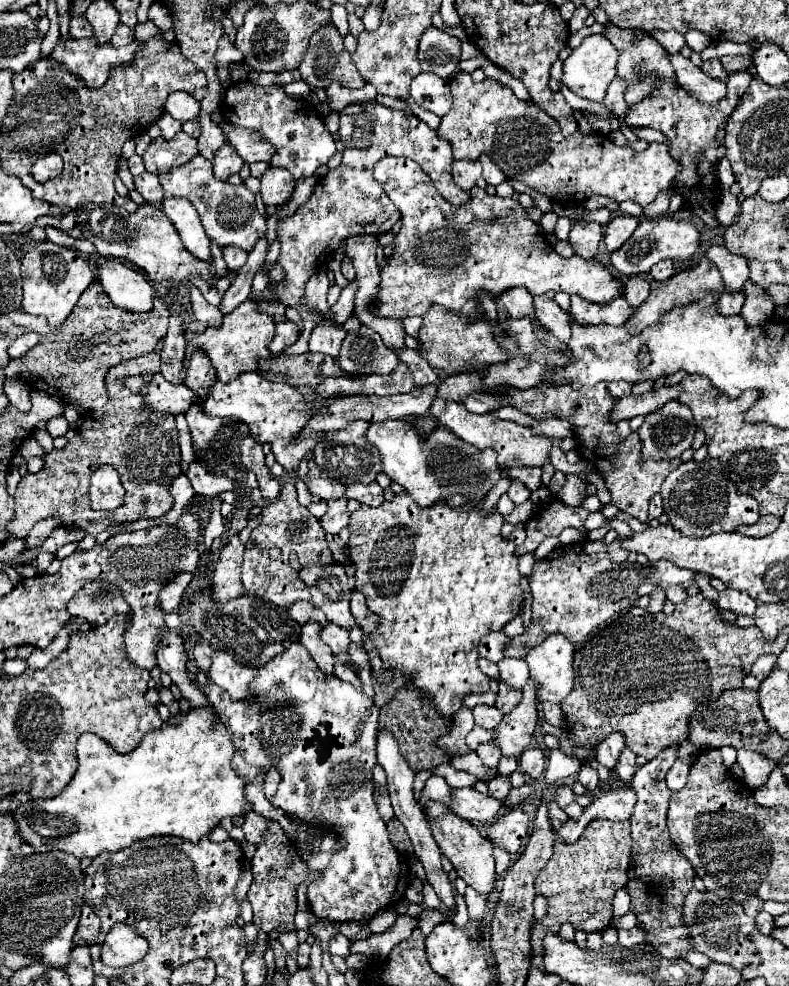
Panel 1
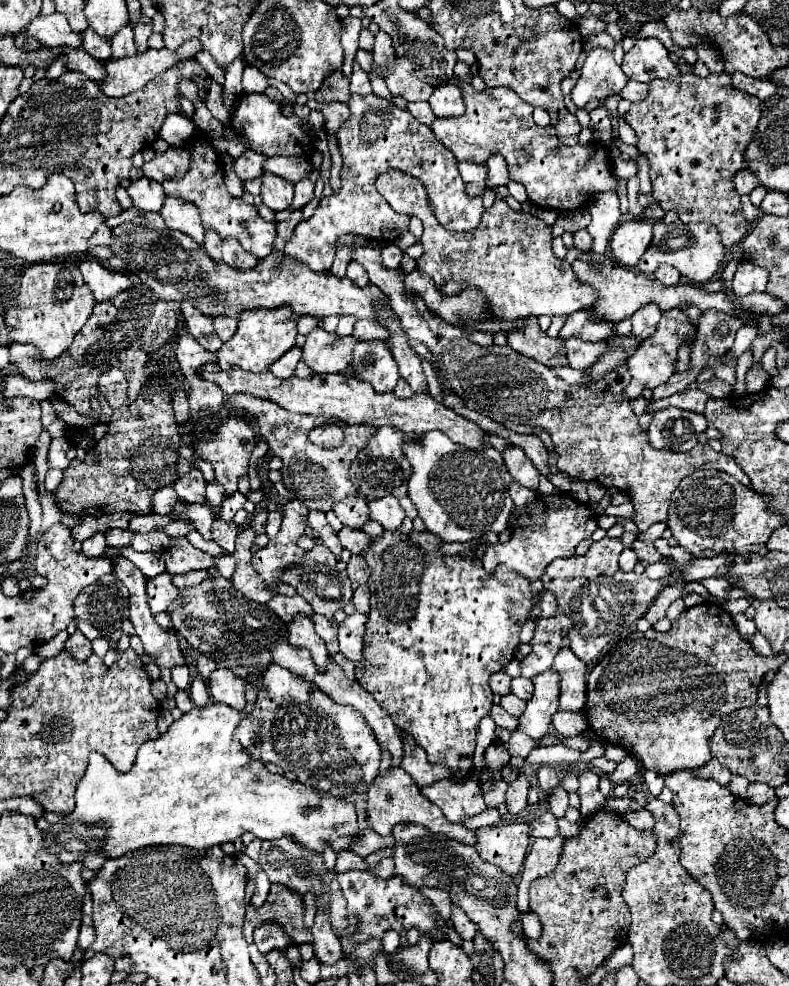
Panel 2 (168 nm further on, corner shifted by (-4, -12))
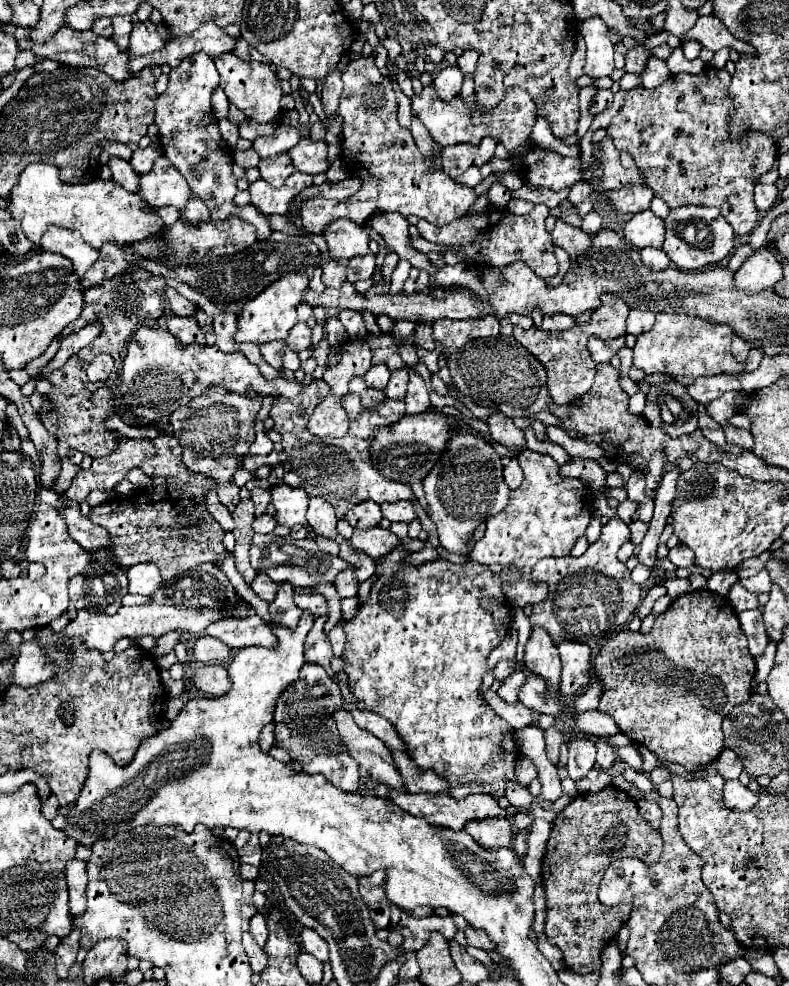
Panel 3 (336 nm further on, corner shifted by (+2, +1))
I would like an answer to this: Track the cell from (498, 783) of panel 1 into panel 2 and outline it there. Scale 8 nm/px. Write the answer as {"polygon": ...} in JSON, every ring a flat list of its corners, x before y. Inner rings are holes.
{"polygon":[[519,775,505,793,505,805,511,815,521,813,527,807,527,789,529,789,529,779,525,775]]}

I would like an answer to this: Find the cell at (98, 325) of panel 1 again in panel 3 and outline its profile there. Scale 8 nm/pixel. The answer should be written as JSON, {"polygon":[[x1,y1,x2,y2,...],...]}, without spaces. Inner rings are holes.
{"polygon":[[135,268,127,274,121,274,109,282,103,282,101,288,91,288,85,290,85,312,89,312,89,316,85,318,87,322,93,320,101,320,105,322,103,334,99,334,87,348,83,348,78,353,81,362,81,380,88,382,86,377,86,366,97,356,107,352,114,359,116,370,120,371,123,364,123,354,125,352,125,340,129,340,133,334,133,330,137,330,137,326,165,326,167,324,167,300,165,300,165,278,163,276,155,276,149,270,143,268]]}

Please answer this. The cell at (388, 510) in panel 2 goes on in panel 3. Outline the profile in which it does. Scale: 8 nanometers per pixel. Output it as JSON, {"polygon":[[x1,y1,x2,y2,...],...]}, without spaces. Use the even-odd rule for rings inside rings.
{"polygon":[[393,502,393,504,381,504,381,512,387,520,391,522,413,522,417,518,415,510,413,510,413,504,411,502]]}

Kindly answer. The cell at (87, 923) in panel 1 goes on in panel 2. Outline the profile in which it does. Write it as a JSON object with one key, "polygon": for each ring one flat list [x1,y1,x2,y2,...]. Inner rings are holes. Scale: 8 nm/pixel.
{"polygon":[[85,895,83,901,83,919,81,919,81,933,79,933,79,949,87,949,91,947,91,943,95,941,95,927,93,927,93,919,91,919,91,895]]}

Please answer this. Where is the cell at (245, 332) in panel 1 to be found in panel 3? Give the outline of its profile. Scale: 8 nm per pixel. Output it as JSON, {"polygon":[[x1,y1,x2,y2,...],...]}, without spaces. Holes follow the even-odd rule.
{"polygon":[[285,274,273,284,269,284,263,292,259,292,253,300,249,300,243,306,243,312,237,320,239,332,235,336,235,342,255,342,255,344,265,344,271,340,285,340,289,330,297,324,297,306,301,304,301,294,307,290,309,278,303,274]]}

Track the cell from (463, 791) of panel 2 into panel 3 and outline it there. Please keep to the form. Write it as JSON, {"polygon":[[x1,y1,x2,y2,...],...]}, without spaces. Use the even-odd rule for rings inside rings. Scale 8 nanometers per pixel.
{"polygon":[[393,750,391,756,393,756,393,762,397,764,397,770,401,772,401,778,403,778,405,788,411,794,419,794,419,792,427,792,427,794,447,792,447,782,441,780,435,772,419,772,419,768,407,756,407,752]]}

